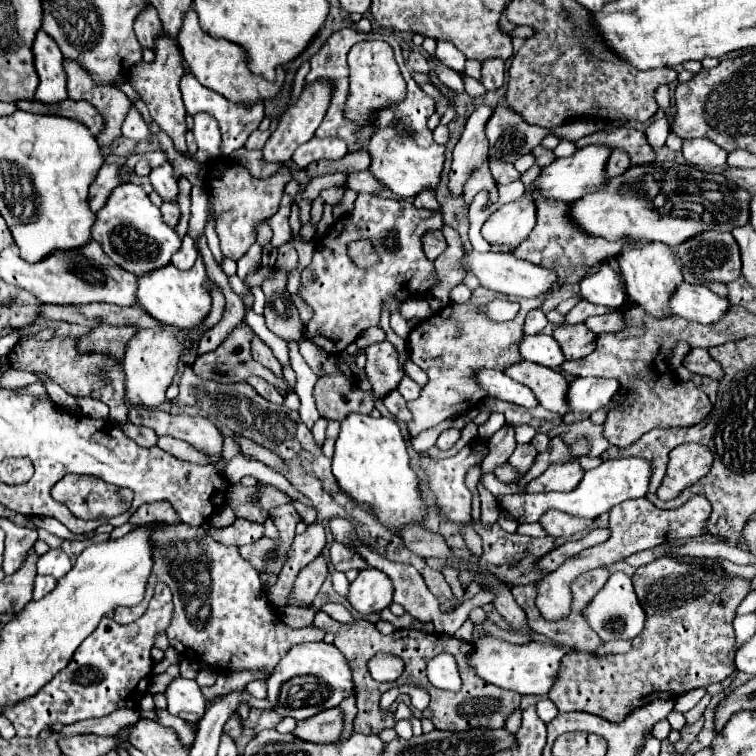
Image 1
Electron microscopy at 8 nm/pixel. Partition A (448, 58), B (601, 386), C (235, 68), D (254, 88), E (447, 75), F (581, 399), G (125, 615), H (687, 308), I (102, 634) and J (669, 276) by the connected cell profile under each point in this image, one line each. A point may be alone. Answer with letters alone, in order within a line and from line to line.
A
B F
C D
E
G
H
I
J

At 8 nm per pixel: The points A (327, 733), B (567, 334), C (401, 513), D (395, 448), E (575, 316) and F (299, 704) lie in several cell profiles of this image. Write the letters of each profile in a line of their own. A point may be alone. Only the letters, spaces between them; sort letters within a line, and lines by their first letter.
A
B
C D
E
F

